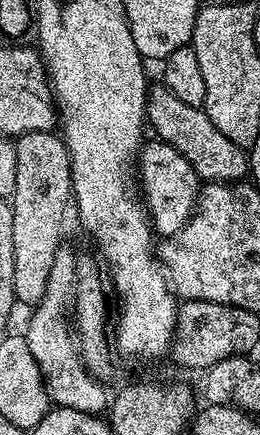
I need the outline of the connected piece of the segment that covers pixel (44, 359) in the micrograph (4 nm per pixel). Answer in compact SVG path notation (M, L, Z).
M67 245L60 246L55 255L55 264L49 273L49 285L43 300L34 308L27 323L25 338L33 361L37 361L43 374L43 384L47 386L47 396L56 407L77 409L81 413L102 416L109 407L109 391L102 382L92 375L79 354L79 344L73 334L73 323L69 316L73 311L73 292L77 278L77 258Z

